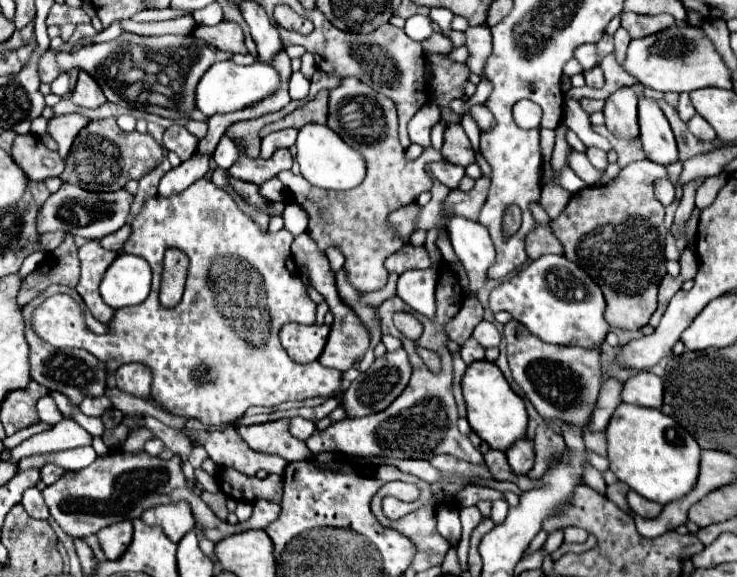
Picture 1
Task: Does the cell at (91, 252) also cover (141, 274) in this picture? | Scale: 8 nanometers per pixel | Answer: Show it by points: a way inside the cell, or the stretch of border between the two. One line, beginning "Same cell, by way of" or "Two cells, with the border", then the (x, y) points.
Two cells, with the border (115, 310), (112, 307), (108, 307), (102, 301), (99, 286), (109, 264), (112, 264), (112, 261), (117, 259), (118, 252)

